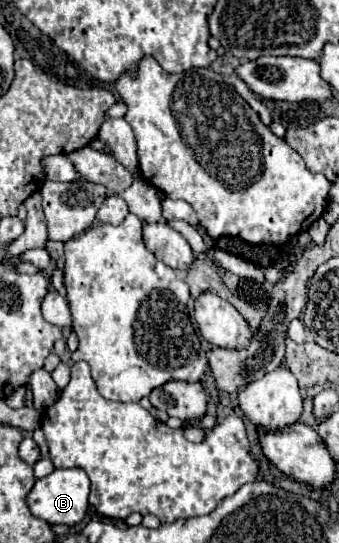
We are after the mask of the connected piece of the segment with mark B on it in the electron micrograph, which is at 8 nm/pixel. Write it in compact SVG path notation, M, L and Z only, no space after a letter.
M56 468L50 476L36 480L32 492L28 494L28 506L36 518L42 518L50 524L74 526L86 518L88 494L90 494L90 480L88 480L84 470L80 470L80 468L70 468L70 470Z

